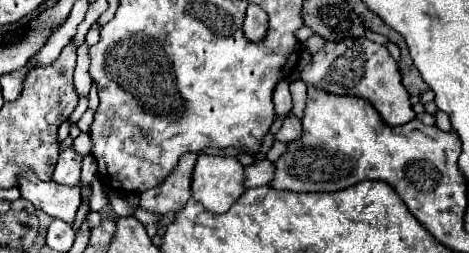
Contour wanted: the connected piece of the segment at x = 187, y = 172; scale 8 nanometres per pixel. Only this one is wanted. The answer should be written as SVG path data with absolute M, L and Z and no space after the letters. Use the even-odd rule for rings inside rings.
M187 153L181 157L177 169L153 189L139 195L139 207L151 213L177 213L191 199L191 177L195 169L197 153Z

